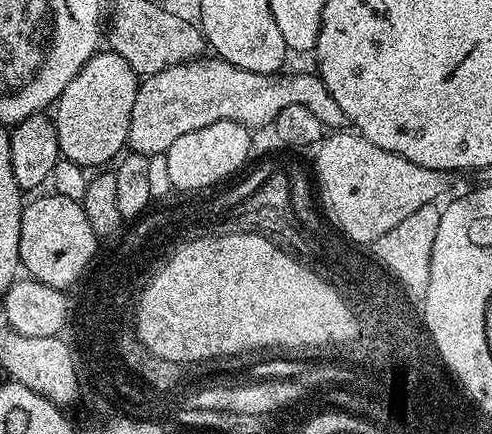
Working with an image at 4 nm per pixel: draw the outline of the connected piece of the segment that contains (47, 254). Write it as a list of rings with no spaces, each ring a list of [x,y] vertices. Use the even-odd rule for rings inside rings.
[[[49,191],[46,197],[37,197],[26,204],[21,211],[21,230],[19,231],[20,268],[25,269],[32,280],[41,285],[65,285],[73,281],[81,266],[89,259],[89,254],[99,253],[99,239],[87,223],[80,200],[76,196],[64,197]]]

